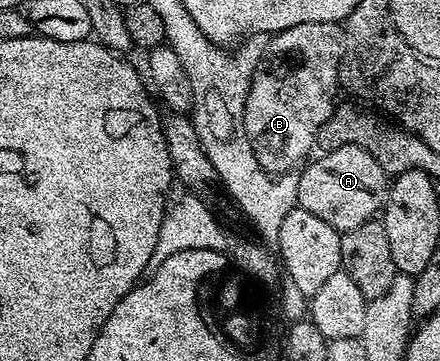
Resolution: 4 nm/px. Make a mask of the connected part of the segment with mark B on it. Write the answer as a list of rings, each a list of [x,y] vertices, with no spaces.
[[[320,21],[299,23],[291,27],[291,30],[293,33],[288,33],[285,29],[285,37],[277,37],[277,45],[271,45],[273,57],[269,57],[269,61],[261,61],[258,65],[256,73],[253,74],[257,85],[252,82],[249,84],[245,104],[245,130],[255,151],[255,159],[268,173],[274,175],[296,170],[314,152],[312,149],[317,145],[319,127],[333,114],[335,102],[338,100],[336,97],[341,68],[342,26],[336,21]]]

